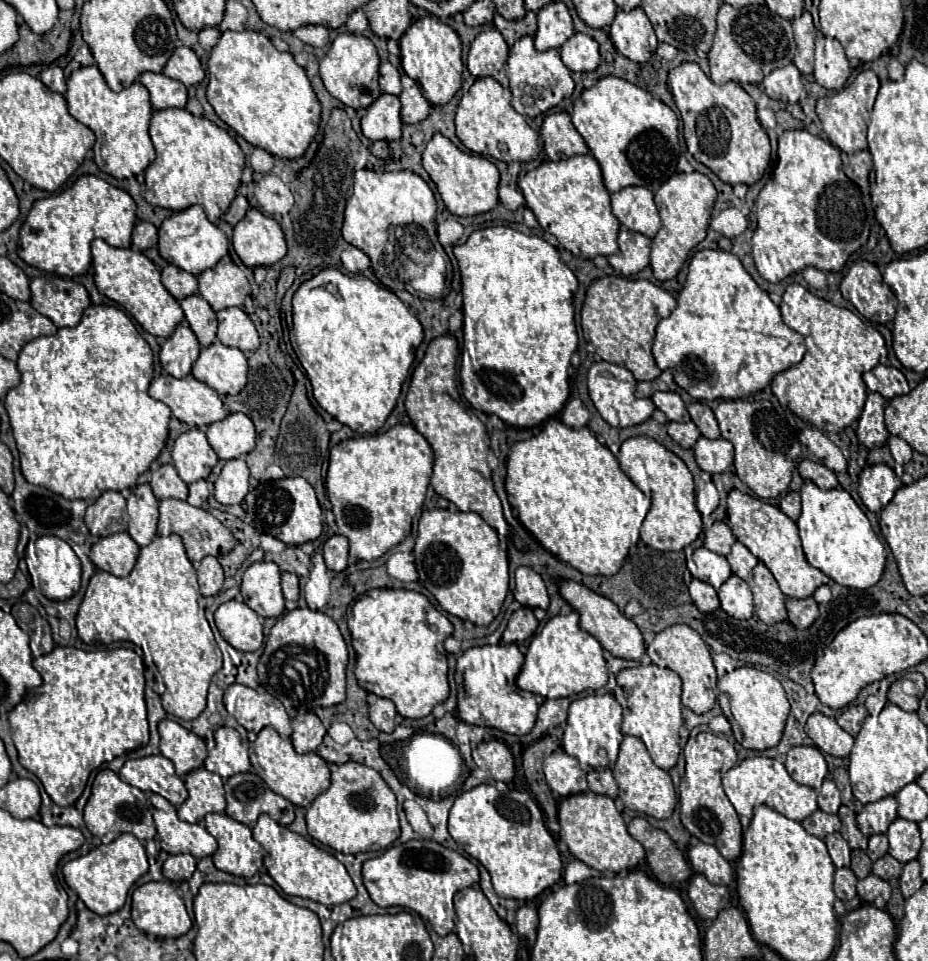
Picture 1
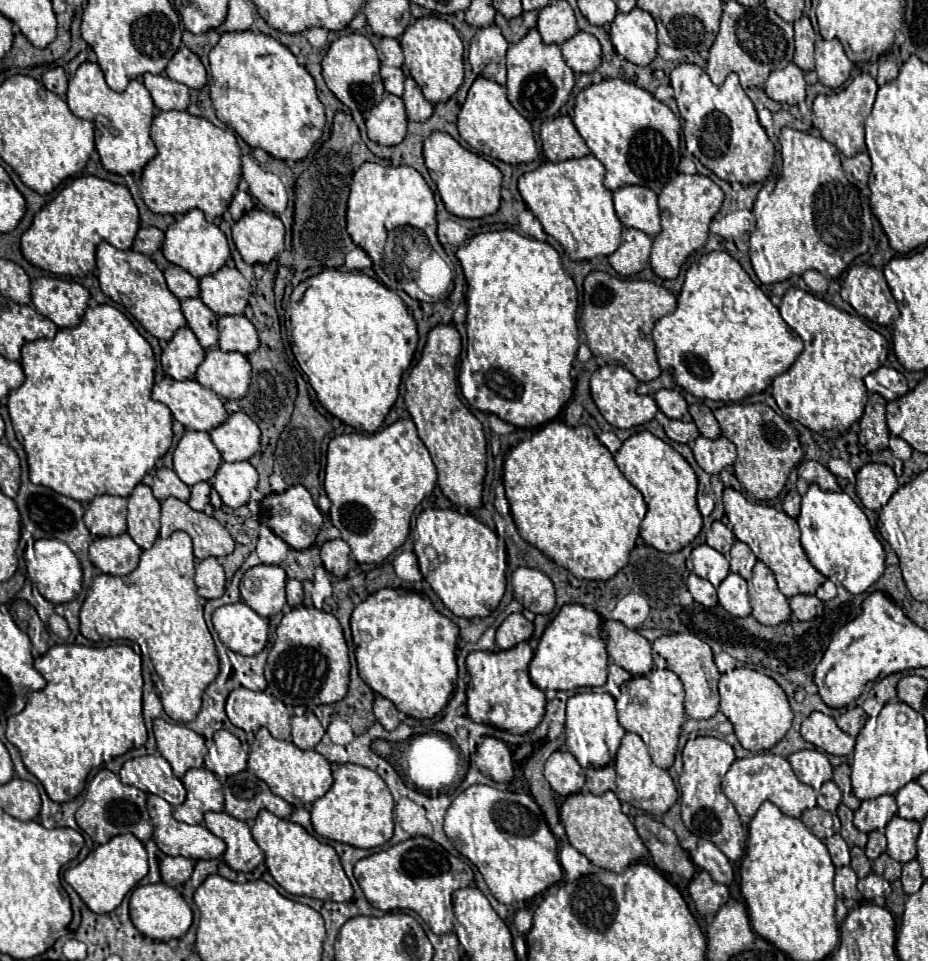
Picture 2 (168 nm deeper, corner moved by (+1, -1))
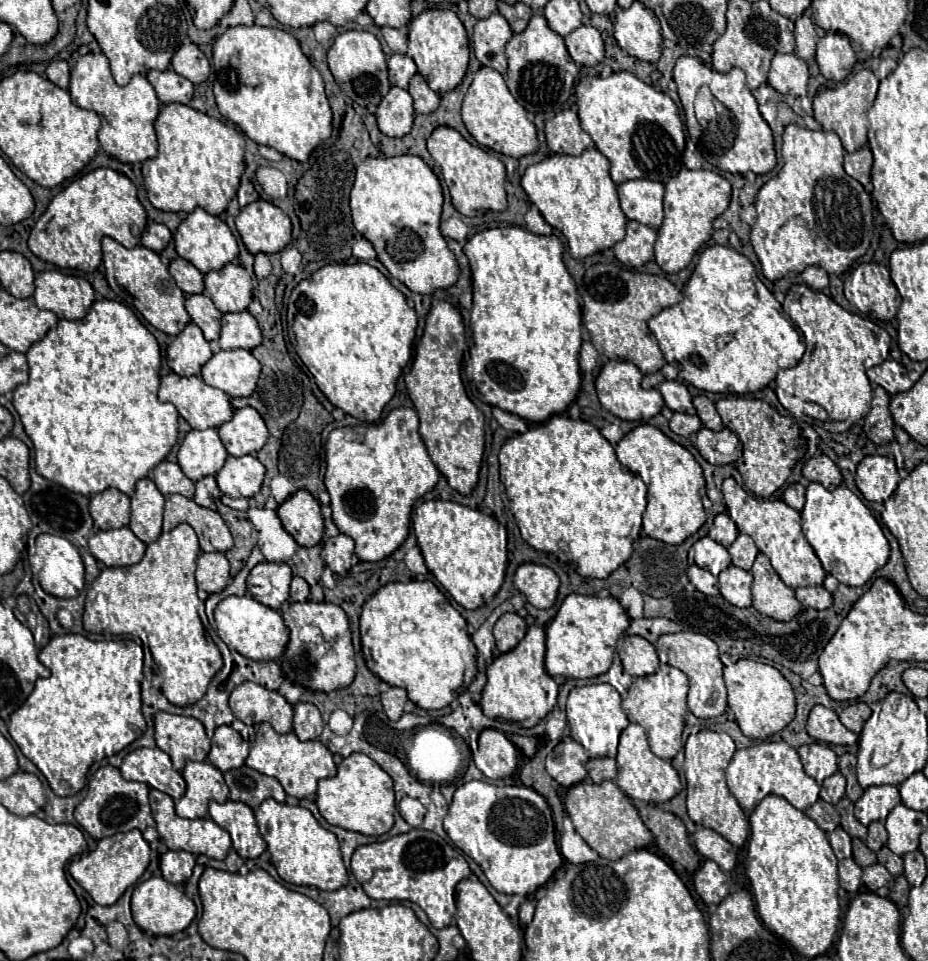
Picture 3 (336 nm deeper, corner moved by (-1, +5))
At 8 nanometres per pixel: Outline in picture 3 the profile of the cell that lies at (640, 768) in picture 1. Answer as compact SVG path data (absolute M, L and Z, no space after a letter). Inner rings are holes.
M629 723L619 739L619 753L617 753L617 785L621 791L631 799L641 799L647 803L665 803L681 791L681 781L677 771L673 769L671 761L657 757L647 745L647 733L641 725Z

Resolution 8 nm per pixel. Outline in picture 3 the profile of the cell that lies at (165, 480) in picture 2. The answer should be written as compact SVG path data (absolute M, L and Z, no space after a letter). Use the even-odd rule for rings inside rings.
M161 461L151 471L151 479L155 481L157 489L163 495L179 493L183 497L193 497L193 493L195 493L195 483L185 477L185 473L181 471L181 467L177 463L171 463L171 461Z

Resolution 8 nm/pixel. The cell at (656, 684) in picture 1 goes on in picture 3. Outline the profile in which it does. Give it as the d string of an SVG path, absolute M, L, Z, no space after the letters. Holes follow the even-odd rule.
M661 665L655 675L637 677L629 687L627 697L623 699L623 711L627 719L639 723L647 731L649 747L661 759L673 759L677 751L683 747L681 733L687 715L687 689L689 679L685 677L685 673L671 665Z

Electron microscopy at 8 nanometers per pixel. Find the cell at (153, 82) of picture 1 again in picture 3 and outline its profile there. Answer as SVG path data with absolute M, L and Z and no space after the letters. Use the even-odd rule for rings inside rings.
M173 69L167 71L149 71L147 81L153 85L161 103L183 103L187 105L193 97L193 83Z

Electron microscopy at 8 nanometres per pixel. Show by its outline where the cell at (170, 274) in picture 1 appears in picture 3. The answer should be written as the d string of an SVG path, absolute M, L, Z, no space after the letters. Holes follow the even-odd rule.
M173 259L169 263L169 273L173 275L173 279L177 281L179 289L185 293L185 295L193 295L193 293L203 293L205 289L205 275L193 267L187 259Z

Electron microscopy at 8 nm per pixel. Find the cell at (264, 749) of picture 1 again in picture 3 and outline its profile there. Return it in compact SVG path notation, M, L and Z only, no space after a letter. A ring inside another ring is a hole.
M269 723L259 725L257 737L249 749L249 757L245 763L263 775L277 777L281 781L285 793L291 797L297 797L297 799L313 795L317 791L319 779L333 777L337 773L333 755L321 741L317 741L317 739L315 741L299 741L295 733L279 735L279 733L275 733L275 729Z

